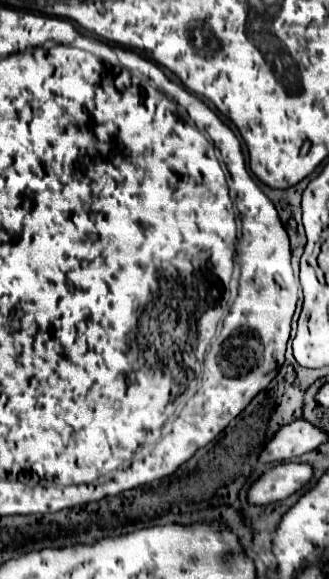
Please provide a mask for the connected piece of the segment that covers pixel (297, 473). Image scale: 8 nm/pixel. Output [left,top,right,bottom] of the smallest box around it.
[249,462,313,504]

